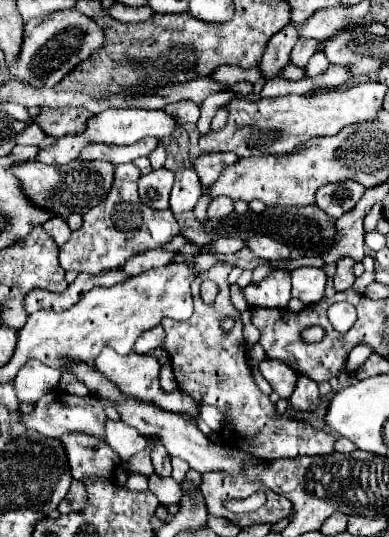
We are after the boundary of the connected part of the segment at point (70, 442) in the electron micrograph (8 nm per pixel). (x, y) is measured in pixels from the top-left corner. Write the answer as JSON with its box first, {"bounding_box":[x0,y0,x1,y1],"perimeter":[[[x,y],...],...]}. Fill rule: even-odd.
{"bounding_box":[60,434,118,480],"perimeter":[[[68,434],[62,436],[60,442],[64,444],[68,452],[68,462],[74,480],[84,480],[84,478],[114,478],[114,470],[118,466],[118,454],[106,444],[92,440],[90,436],[80,436],[80,434]]]}

